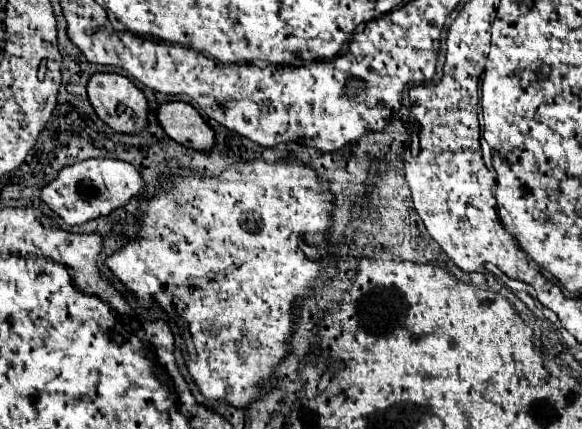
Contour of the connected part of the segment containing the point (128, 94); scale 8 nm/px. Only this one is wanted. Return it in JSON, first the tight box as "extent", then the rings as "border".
{"extent":[87,73,149,135],"border":[[[95,73],[87,83],[87,95],[89,95],[89,101],[95,109],[95,113],[99,115],[99,119],[103,123],[107,123],[113,131],[137,135],[139,131],[147,129],[149,103],[145,99],[143,91],[133,81],[129,81],[127,77],[117,75],[117,73]]]}

